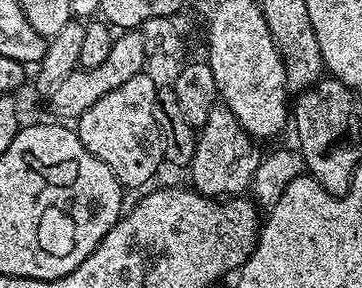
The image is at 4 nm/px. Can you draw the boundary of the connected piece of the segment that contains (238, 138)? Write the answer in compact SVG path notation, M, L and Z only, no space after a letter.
M214 107L207 123L200 127L196 139L195 156L189 165L192 189L209 197L229 198L240 195L250 187L261 152L258 152L254 139L242 129L228 108Z

